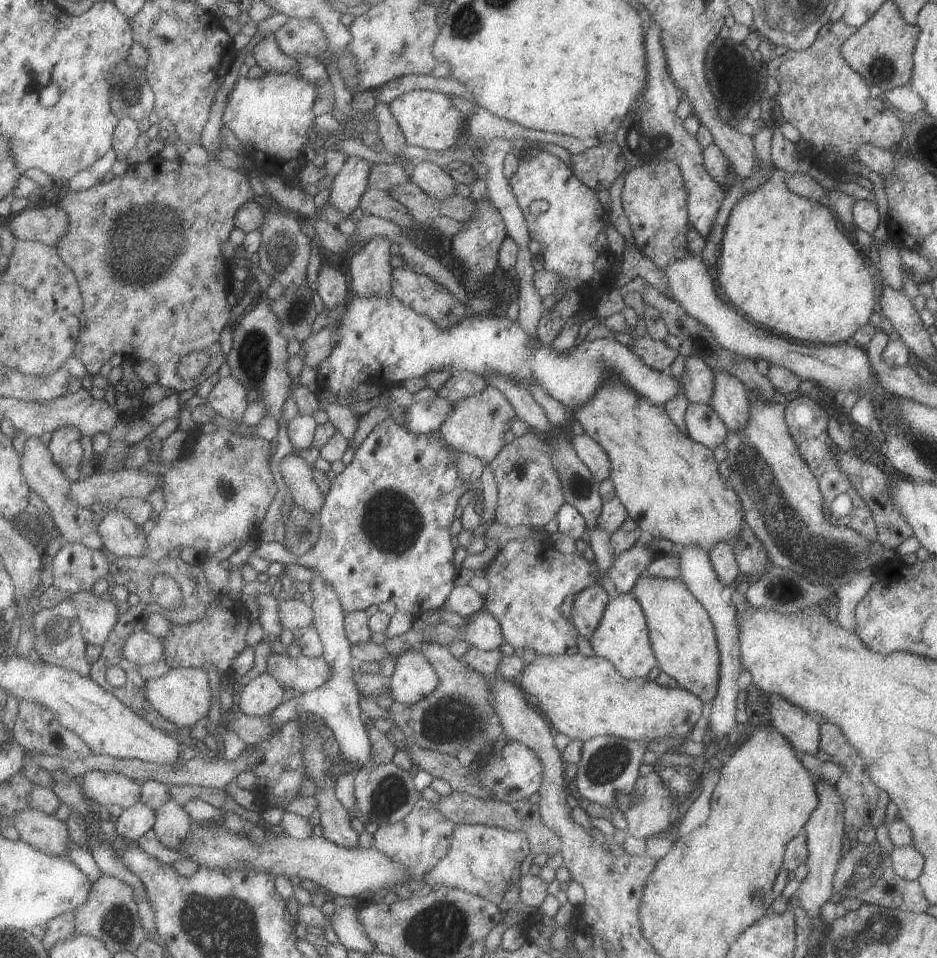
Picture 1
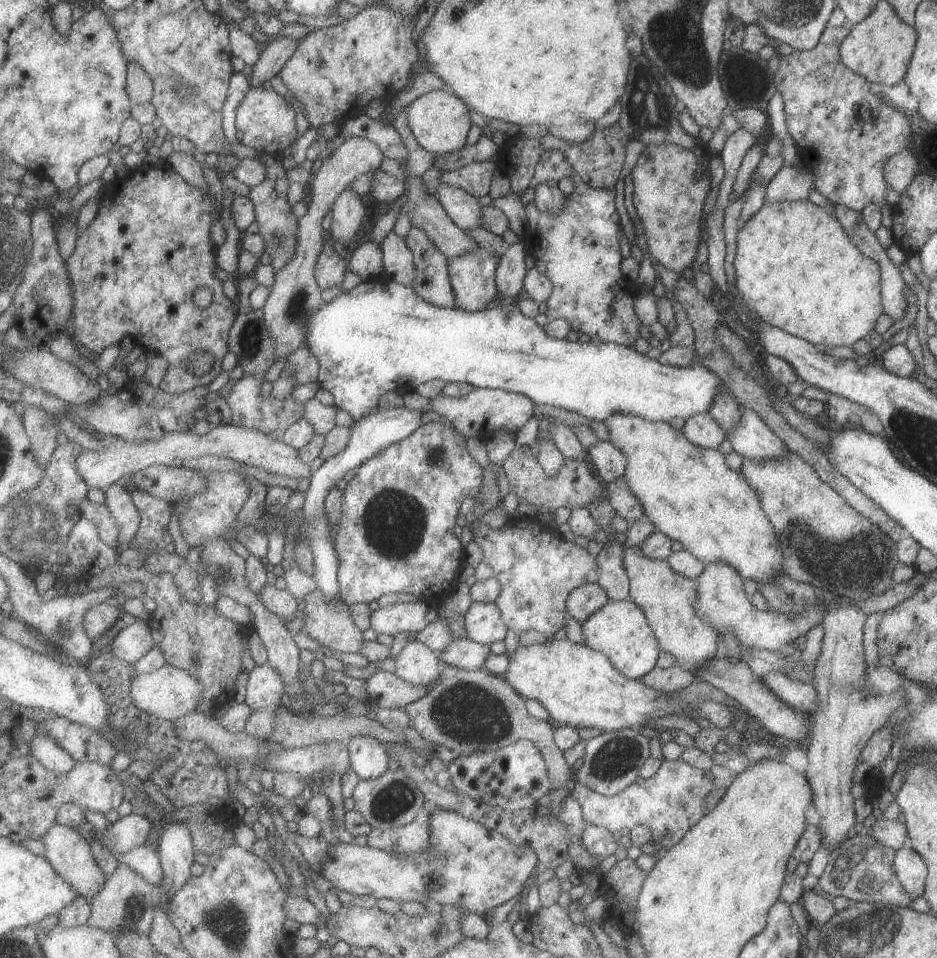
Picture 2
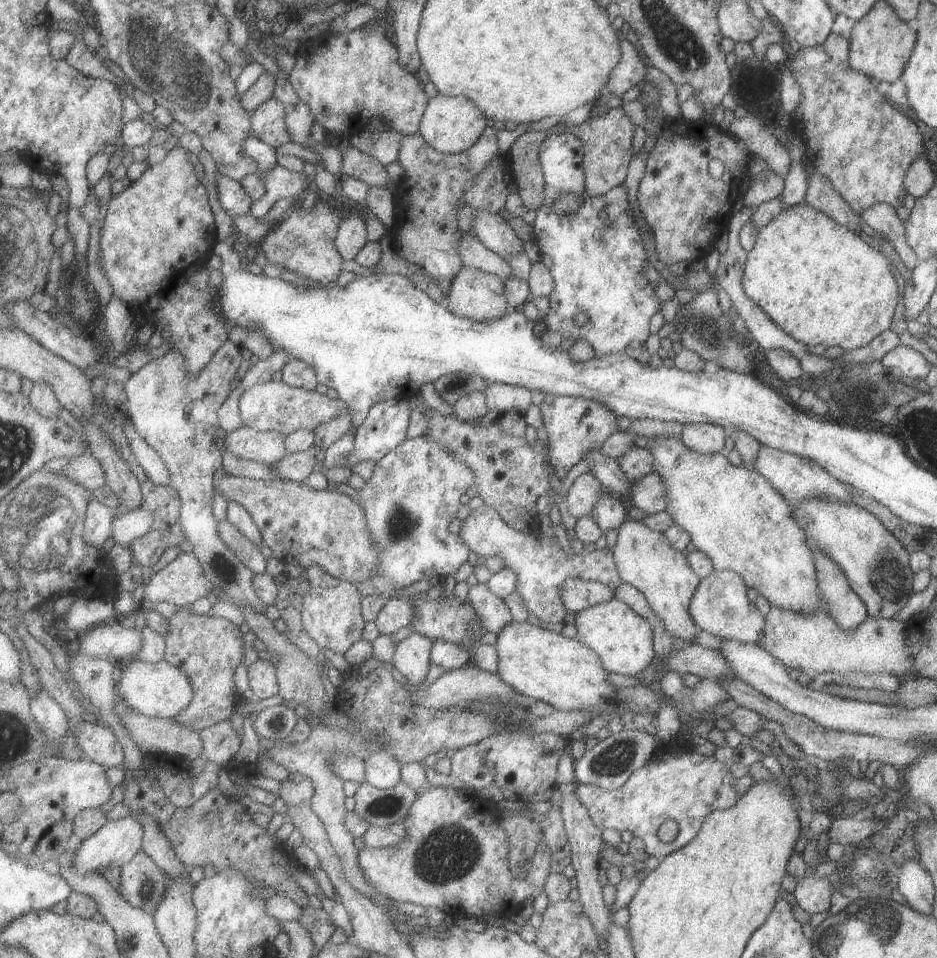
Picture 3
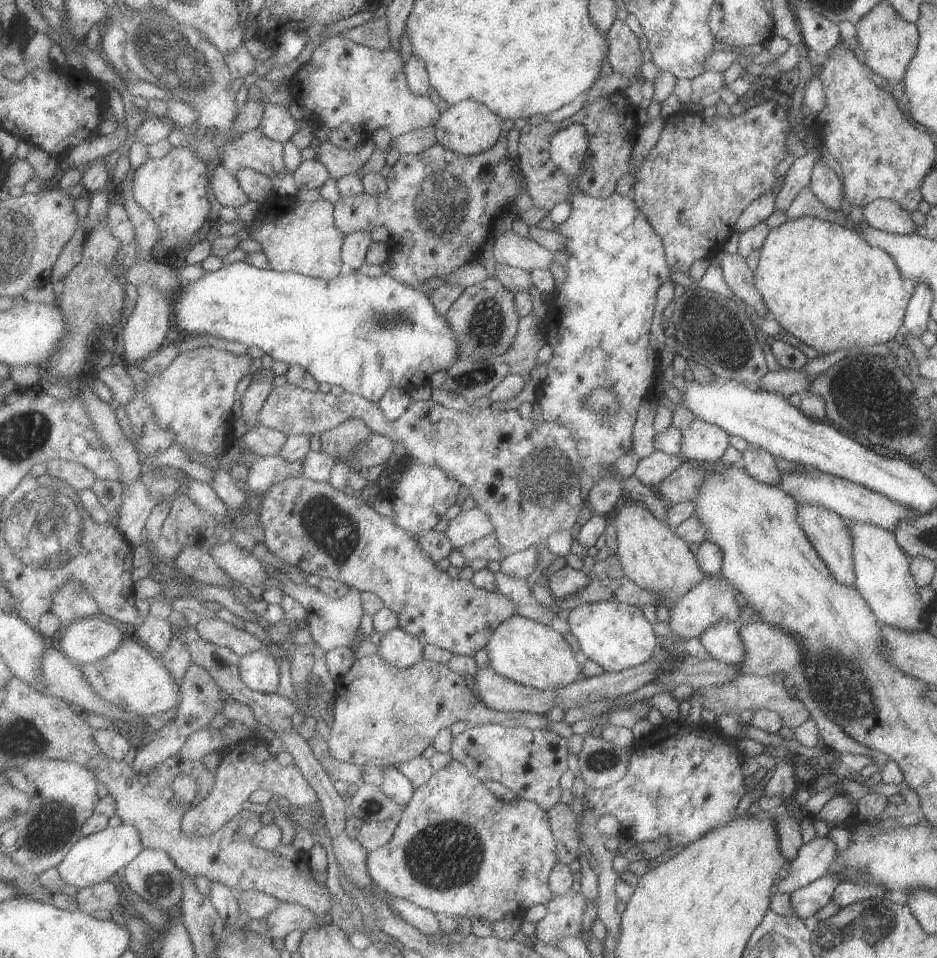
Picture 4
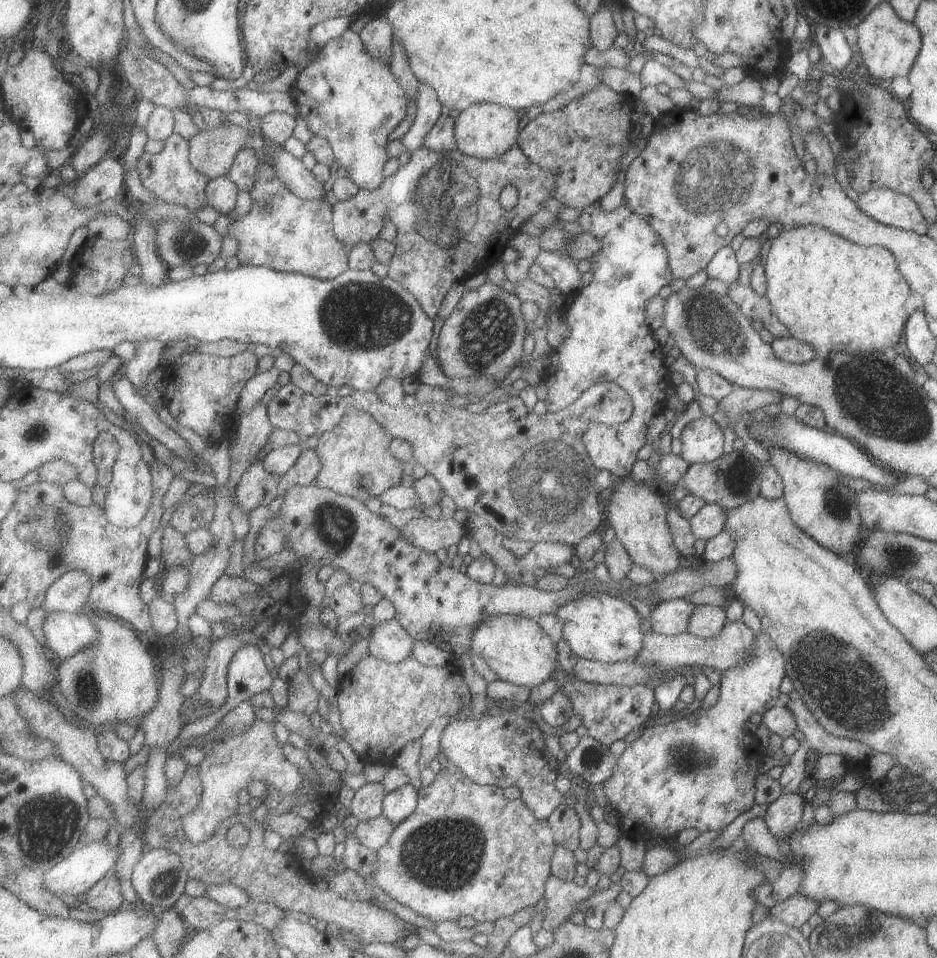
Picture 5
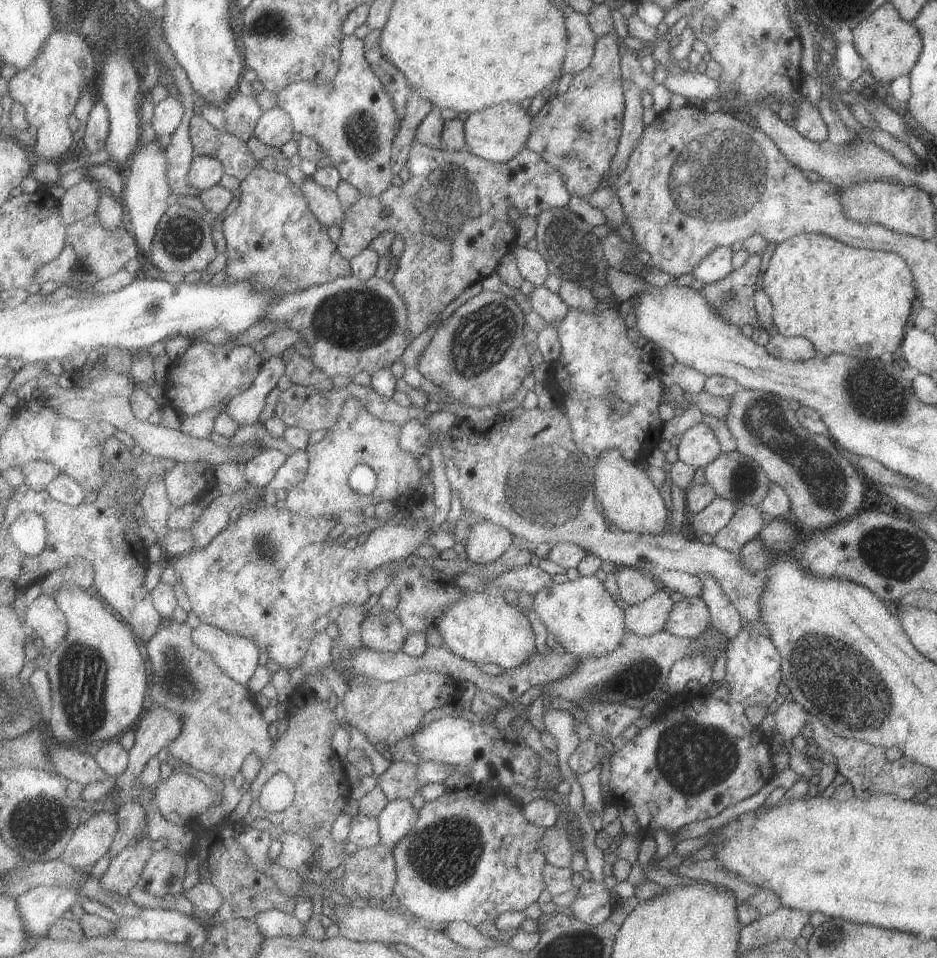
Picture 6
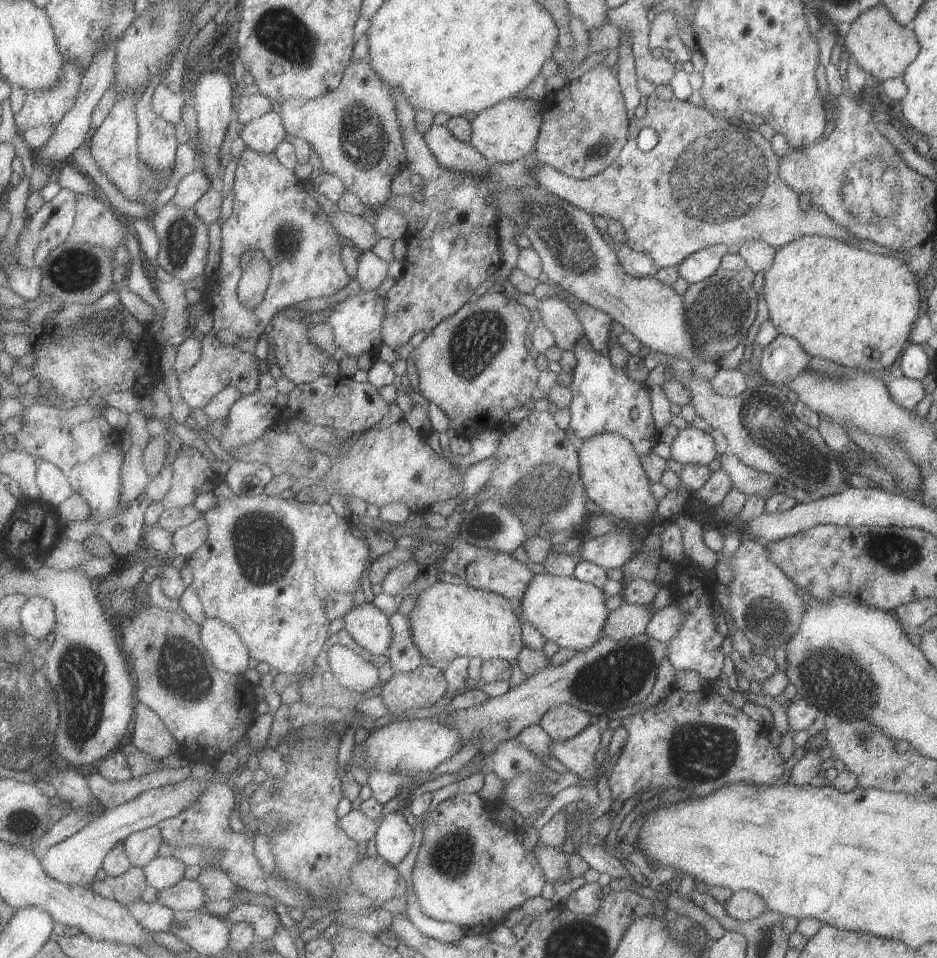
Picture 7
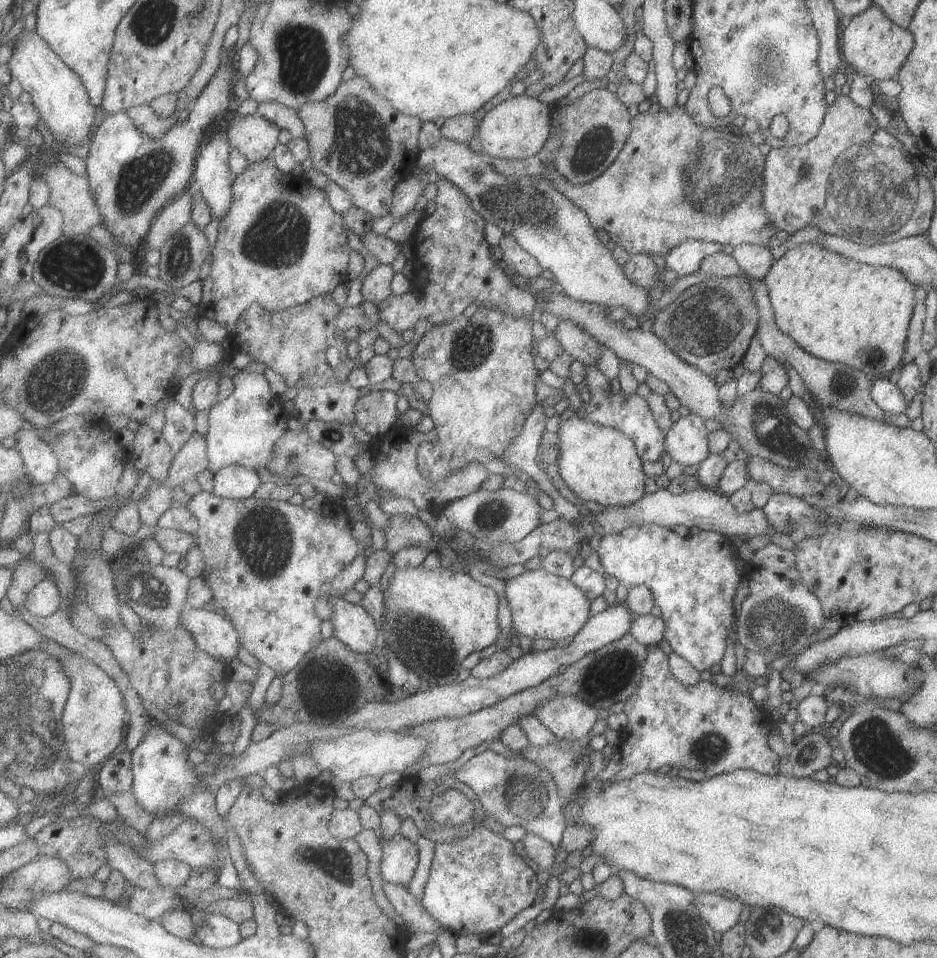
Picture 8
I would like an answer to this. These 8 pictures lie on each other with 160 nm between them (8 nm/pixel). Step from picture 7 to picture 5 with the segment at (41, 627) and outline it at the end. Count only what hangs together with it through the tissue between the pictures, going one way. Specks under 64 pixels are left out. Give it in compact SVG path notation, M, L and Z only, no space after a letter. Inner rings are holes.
M48 612L43 628L48 648L61 660L89 646L99 636L93 621L80 612Z

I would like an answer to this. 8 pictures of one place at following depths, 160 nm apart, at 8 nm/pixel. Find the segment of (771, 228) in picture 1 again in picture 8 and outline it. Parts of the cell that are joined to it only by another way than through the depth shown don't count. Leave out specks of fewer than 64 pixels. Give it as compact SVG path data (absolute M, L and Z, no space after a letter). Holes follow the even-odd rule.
M797 243L771 263L763 279L777 328L811 356L843 363L872 379L903 362L908 322L914 307L914 286L901 271L855 262L822 249L817 243Z

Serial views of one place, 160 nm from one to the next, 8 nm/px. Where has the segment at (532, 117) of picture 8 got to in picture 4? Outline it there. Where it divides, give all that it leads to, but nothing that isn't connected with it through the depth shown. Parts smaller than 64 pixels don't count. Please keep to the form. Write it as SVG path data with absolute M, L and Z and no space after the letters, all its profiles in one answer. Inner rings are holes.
M463 99L457 104L449 105L435 127L438 128L436 135L439 144L458 153L480 155L498 144L508 126L509 123L486 104L473 99Z

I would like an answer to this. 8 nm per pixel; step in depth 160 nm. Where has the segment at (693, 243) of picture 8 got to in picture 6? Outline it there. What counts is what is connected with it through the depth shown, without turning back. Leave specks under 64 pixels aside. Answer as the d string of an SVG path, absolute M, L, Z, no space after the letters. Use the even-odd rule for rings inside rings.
M718 246L710 250L701 260L691 269L693 278L703 282L705 285L718 281L726 277L732 268L730 258L732 251L729 247Z

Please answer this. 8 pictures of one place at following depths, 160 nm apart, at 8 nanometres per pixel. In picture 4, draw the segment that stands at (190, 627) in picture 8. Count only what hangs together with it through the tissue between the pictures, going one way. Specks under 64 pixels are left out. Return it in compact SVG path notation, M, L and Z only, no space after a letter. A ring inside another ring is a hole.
M252 651L241 657L240 675L243 682L260 693L279 690L279 663L267 651Z

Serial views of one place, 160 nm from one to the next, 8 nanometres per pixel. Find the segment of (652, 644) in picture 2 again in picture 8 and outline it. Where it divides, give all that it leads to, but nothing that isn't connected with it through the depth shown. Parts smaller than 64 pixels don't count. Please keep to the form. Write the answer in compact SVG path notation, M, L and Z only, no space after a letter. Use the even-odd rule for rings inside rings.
M543 567L525 570L505 581L505 596L510 608L511 629L521 636L547 639L556 643L567 637L569 640L585 624L589 614L589 601L580 588L569 579L559 578Z

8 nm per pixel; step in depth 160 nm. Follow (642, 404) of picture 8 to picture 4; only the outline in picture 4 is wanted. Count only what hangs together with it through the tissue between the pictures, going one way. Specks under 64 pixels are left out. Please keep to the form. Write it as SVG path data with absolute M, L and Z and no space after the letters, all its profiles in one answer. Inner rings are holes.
M572 191L572 200L569 202L571 212L566 221L560 225L555 225L553 231L559 231L565 238L565 248L563 252L566 255L565 268L566 278L561 284L560 290L553 292L553 296L548 304L546 304L546 317L543 320L543 335L546 337L546 343L552 348L551 360L546 364L546 376L534 388L534 396L539 403L541 414L544 421L551 421L565 425L570 433L574 436L576 449L578 452L579 463L577 465L578 473L580 473L580 495L585 497L588 490L596 483L597 480L609 476L617 476L617 471L613 462L622 454L632 452L632 432L635 424L637 409L647 398L659 396L656 389L656 372L658 370L659 360L655 361L655 350L651 349L647 341L649 334L649 326L651 326L651 318L653 318L653 306L655 306L655 292L657 288L669 280L669 267L666 263L664 246L659 235L652 229L648 220L641 214L634 205L631 195L625 197L615 192L611 193L607 199L596 199L587 196L579 191ZM607 387L613 389L618 398L620 410L615 415L606 417L605 415L595 415L591 410L584 406L585 395L594 388Z

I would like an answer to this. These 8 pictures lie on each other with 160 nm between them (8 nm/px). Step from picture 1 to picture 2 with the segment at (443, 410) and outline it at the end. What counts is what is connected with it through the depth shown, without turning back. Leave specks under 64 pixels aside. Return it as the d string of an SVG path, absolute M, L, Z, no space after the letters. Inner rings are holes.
M406 407L378 408L372 413L363 415L351 427L351 440L345 450L342 450L336 457L327 459L313 472L311 484L303 495L299 498L301 509L306 510L307 528L304 530L308 534L309 544L314 552L316 573L313 577L318 582L318 589L321 589L328 601L331 602L340 596L340 580L338 572L340 569L340 556L336 551L335 538L332 536L332 527L326 515L326 499L330 492L337 486L337 482L345 478L351 470L357 471L368 460L384 452L396 442L401 442L404 438L410 437L420 426L422 412L407 409Z

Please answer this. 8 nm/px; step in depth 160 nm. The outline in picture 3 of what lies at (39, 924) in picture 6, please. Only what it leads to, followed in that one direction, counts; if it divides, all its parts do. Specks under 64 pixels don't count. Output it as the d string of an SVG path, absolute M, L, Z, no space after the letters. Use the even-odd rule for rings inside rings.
M129 814L122 819L109 820L93 836L80 842L74 854L76 869L86 875L87 873L101 873L115 867L121 867L140 854L143 849L144 826Z

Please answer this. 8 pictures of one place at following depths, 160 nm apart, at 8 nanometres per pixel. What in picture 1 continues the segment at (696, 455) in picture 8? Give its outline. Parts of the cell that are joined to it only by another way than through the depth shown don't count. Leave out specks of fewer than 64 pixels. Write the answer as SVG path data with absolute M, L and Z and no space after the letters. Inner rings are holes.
M688 403L684 422L687 436L705 448L713 449L726 440L726 426L709 405Z

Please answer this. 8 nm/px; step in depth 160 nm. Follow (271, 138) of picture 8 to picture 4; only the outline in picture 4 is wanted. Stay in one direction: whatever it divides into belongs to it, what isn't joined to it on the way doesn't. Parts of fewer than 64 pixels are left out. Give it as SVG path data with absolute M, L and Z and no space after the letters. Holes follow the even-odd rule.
M269 103L264 112L261 129L274 141L286 143L299 130L299 123L289 108Z

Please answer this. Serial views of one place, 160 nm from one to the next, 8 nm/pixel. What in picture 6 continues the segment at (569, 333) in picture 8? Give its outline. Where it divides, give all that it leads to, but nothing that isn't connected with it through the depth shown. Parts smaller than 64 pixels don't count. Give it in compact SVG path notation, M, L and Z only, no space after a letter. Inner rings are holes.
M544 285L533 288L526 296L526 306L539 314L549 327L555 329L569 310L557 293L549 291Z

